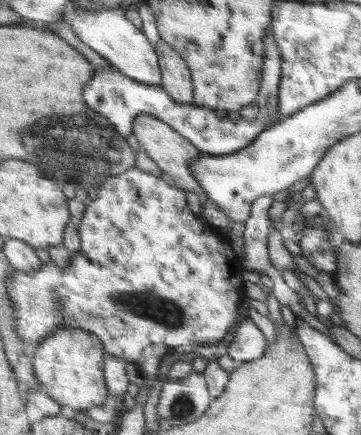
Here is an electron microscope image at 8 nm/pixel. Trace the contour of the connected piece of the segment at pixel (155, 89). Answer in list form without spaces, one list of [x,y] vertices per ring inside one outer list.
[[[97,68],[92,81],[88,82],[88,85],[84,88],[83,96],[86,104],[88,104],[88,109],[108,118],[108,122],[112,123],[112,126],[116,127],[116,130],[120,131],[123,136],[131,134],[132,126],[138,115],[148,114],[168,123],[204,154],[227,155],[238,153],[252,144],[252,141],[256,140],[256,137],[266,129],[263,117],[260,114],[258,114],[256,120],[252,121],[245,118],[240,120],[220,118],[214,110],[208,107],[192,103],[179,104],[173,102],[171,95],[160,85],[138,82],[136,79],[122,74],[116,68],[108,68],[108,70]]]

